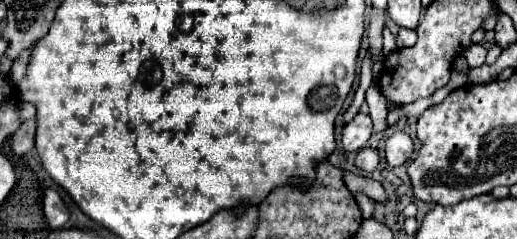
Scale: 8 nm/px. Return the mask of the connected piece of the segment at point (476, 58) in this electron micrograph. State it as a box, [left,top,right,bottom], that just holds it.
[463,45,487,67]

